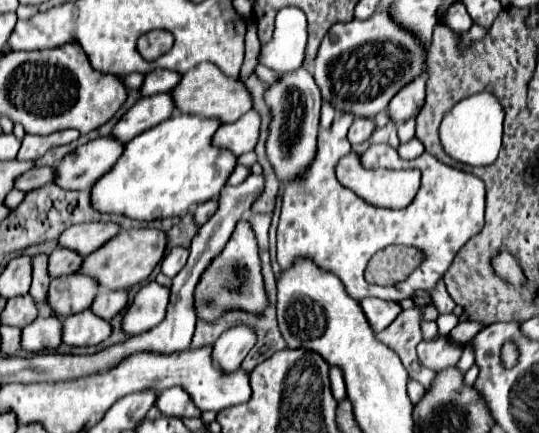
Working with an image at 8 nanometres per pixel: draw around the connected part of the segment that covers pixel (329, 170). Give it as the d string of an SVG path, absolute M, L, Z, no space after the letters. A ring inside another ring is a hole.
M338 113L330 129L320 129L318 155L312 167L300 181L284 185L282 213L276 236L277 262L282 269L288 269L296 263L296 259L310 257L316 267L334 273L342 281L346 293L356 301L364 297L378 297L398 303L406 297L412 297L412 293L418 289L432 291L436 281L442 279L442 275L450 267L460 247L484 227L484 181L472 173L444 165L428 153L422 153L418 159L404 161L390 145L372 145L366 153L362 153L364 167L422 171L420 191L406 209L376 209L364 203L354 191L340 185L336 177L336 163L351 152L351 144L347 136L342 136L342 131L348 129L352 121L352 115ZM388 245L406 245L424 251L424 261L402 283L396 283L392 287L368 285L364 279L366 263L376 251Z

